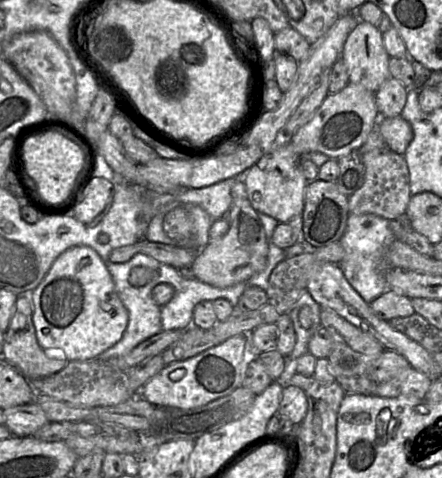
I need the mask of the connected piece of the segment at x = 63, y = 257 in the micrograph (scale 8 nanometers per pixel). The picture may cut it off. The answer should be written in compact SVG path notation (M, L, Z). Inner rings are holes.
M74 246L64 251L53 263L42 282L31 292L33 324L39 345L47 354L61 352L68 361L88 361L121 340L129 315L120 300L106 263L91 247Z

